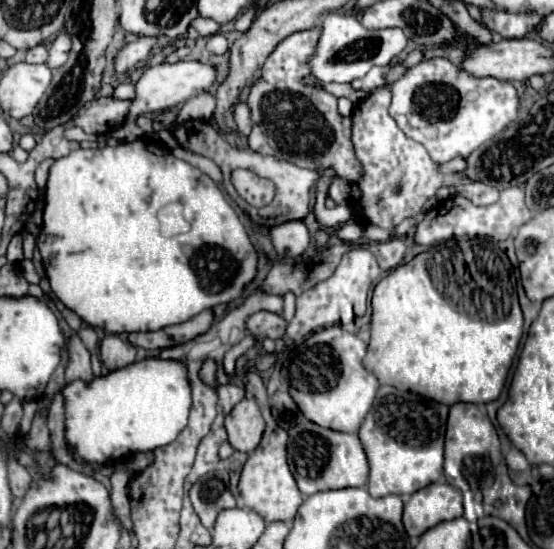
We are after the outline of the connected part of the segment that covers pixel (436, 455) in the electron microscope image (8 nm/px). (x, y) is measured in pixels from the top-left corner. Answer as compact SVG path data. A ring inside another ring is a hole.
M382 385L368 411L358 437L370 463L368 491L374 497L412 495L422 487L443 478L444 433L448 407L416 393L404 393Z

